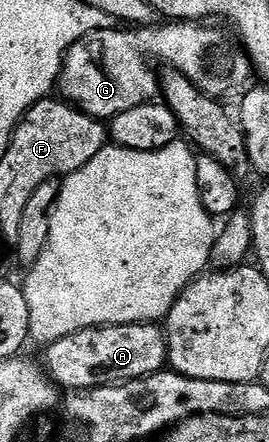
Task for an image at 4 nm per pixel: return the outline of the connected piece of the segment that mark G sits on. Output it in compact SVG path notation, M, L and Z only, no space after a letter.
M177 21L159 23L154 27L139 27L133 33L126 33L126 28L98 29L87 33L73 47L69 47L67 57L63 61L63 71L59 75L58 84L63 85L62 96L70 101L80 113L88 113L91 117L110 119L121 115L121 111L129 111L132 107L141 107L156 100L160 92L160 74L151 66L151 57L156 57L167 67L187 76L200 92L216 99L223 99L226 93L234 89L242 90L250 77L253 77L251 58L247 56L238 36L234 32L226 33L218 29L215 23L198 21Z

